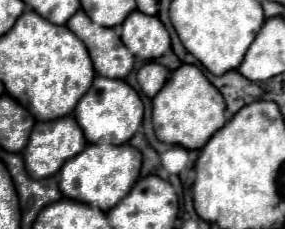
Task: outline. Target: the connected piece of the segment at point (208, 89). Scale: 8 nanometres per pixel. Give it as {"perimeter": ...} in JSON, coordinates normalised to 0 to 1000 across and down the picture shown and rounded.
{"perimeter":[[[639,275],[596,319],[582,371],[533,432],[533,467],[547,598],[596,633],[639,633],[646,651],[702,651],[793,537],[793,450],[779,441],[779,406],[765,406],[723,328],[667,275]]]}

